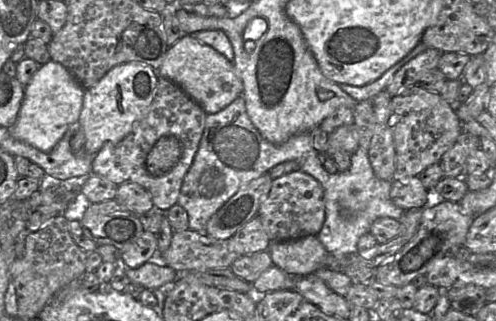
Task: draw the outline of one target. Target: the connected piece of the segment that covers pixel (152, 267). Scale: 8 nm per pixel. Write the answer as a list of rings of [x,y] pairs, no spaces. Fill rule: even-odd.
[[[157,249],[145,264],[138,268],[126,267],[124,270],[132,283],[138,283],[147,289],[159,288],[176,279],[176,271],[165,265]]]

